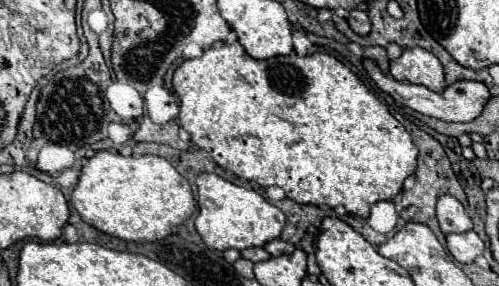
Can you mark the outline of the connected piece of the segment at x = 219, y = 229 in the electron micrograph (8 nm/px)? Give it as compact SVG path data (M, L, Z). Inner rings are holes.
M201 173L195 183L199 199L199 215L195 217L195 229L207 247L217 251L225 251L229 247L247 249L265 245L281 235L285 227L285 215L261 193L233 185L215 173Z

